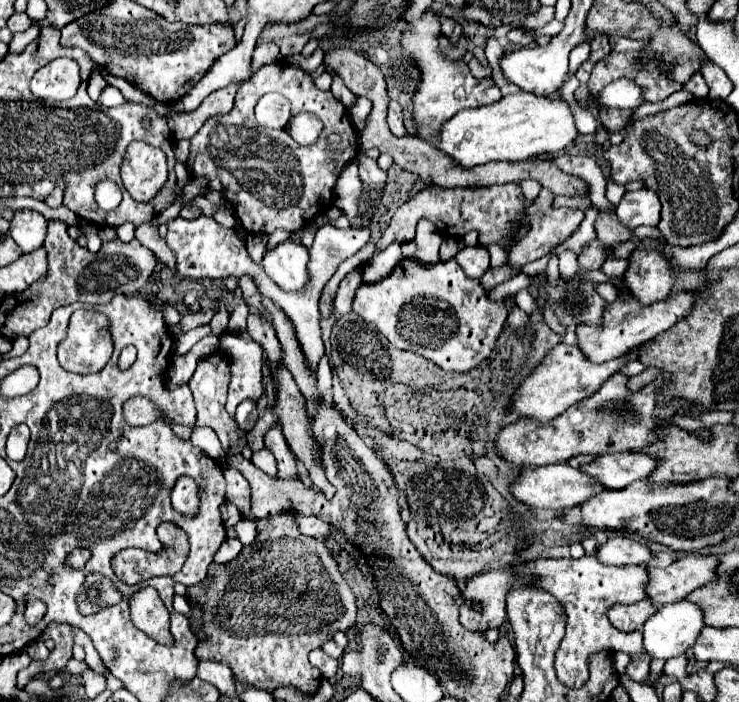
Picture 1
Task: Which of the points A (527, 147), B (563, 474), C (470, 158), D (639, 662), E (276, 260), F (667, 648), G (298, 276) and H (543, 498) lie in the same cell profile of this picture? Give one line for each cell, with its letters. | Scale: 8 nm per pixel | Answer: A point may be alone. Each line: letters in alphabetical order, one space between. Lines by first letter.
A C
B H
D
E G
F

